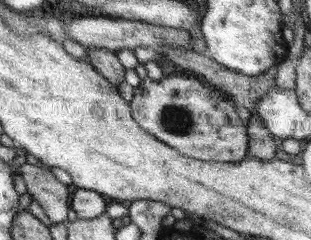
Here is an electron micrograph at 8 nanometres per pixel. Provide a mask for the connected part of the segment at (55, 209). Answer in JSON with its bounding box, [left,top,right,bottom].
[19,162,73,224]

